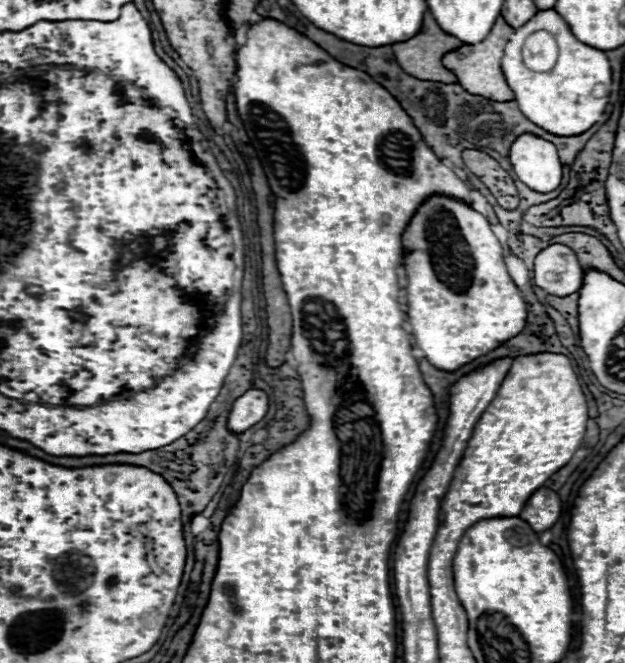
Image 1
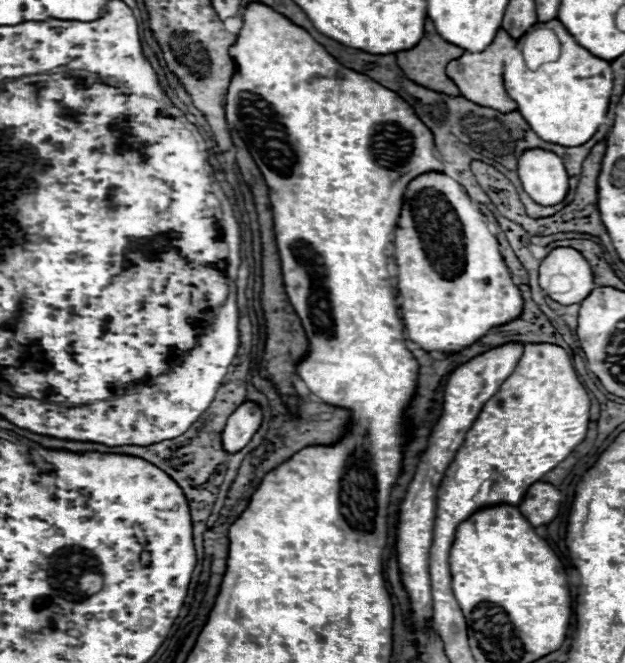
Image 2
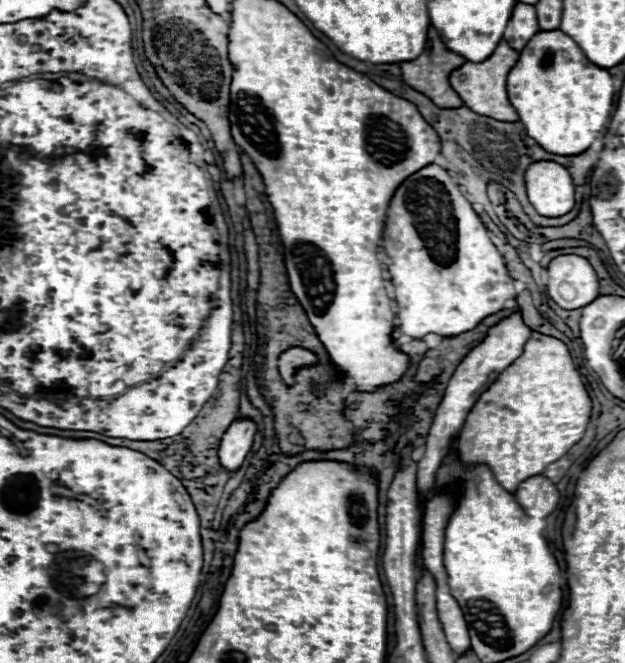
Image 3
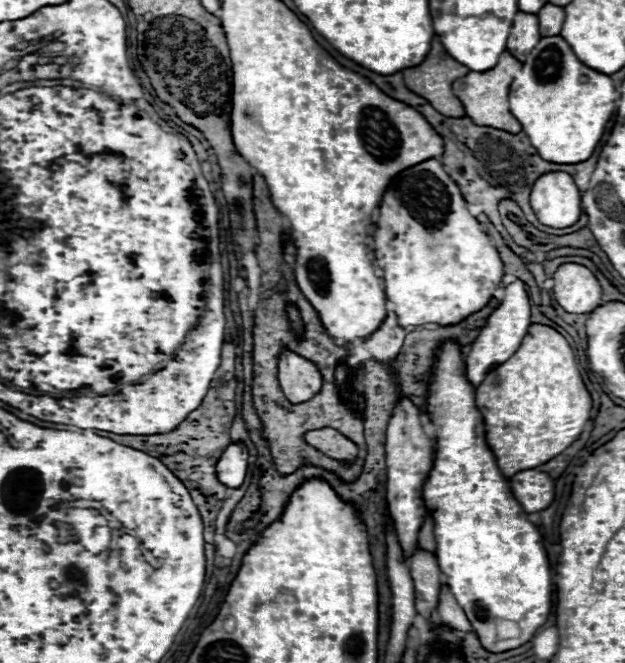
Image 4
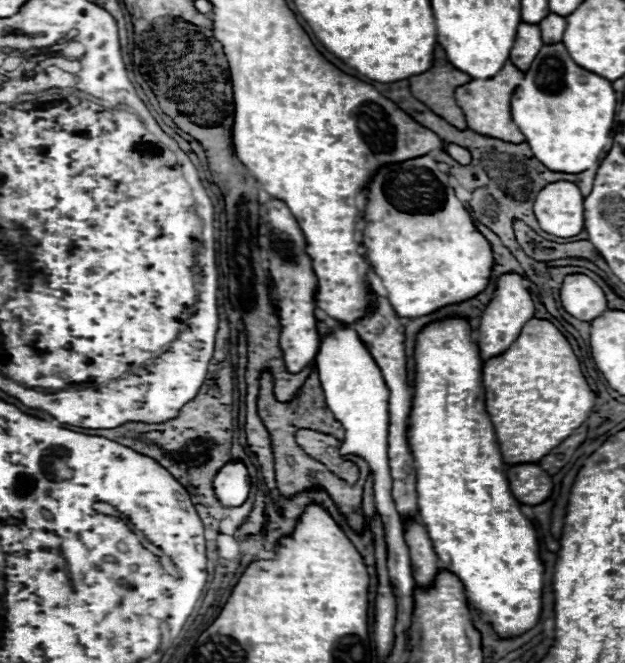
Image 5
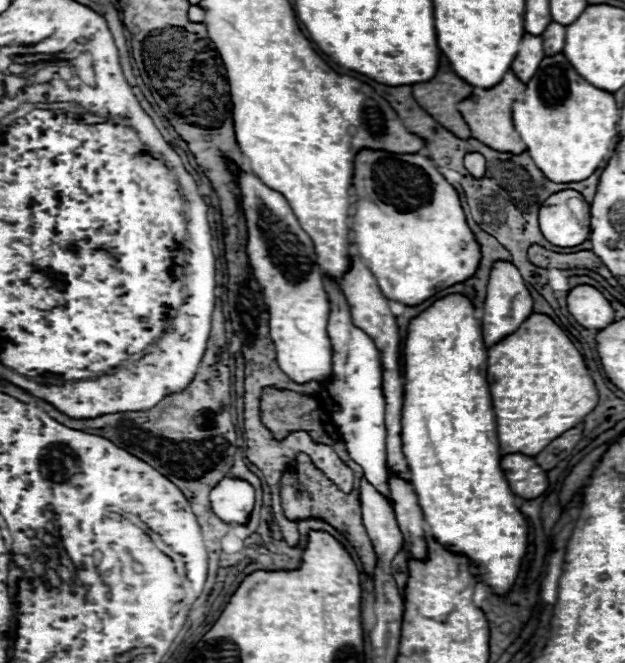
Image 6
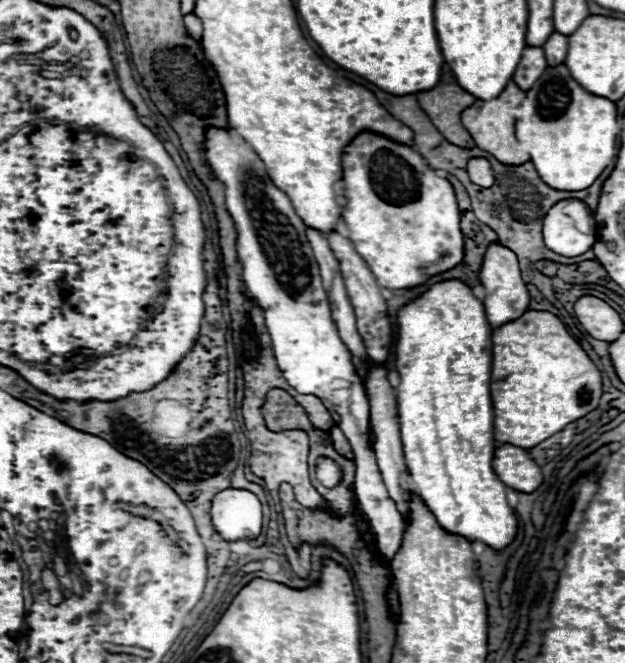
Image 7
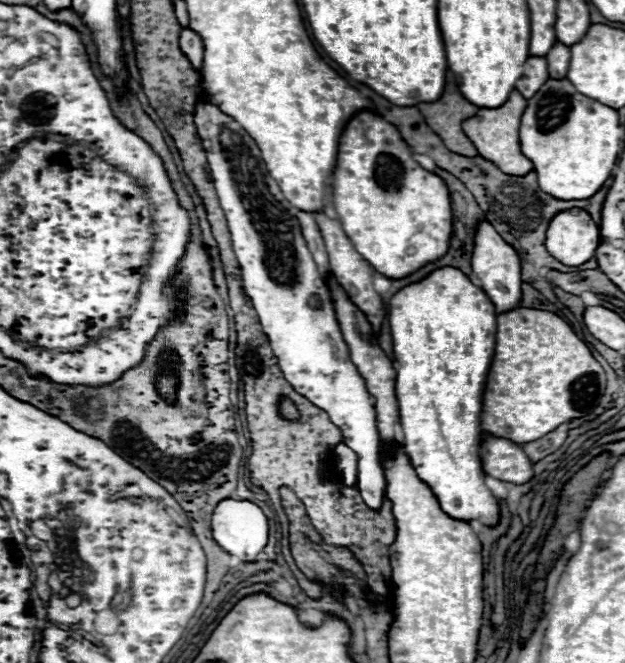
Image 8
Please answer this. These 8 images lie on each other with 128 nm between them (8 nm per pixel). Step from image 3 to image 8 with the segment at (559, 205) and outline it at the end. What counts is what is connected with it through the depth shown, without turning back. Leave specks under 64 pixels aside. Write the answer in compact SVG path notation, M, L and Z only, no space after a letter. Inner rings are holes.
M564 210L558 212L554 220L550 220L550 226L546 230L546 248L558 262L564 262L566 266L578 266L594 256L600 242L600 230L596 224L588 226L588 220L590 216L584 210L580 214L572 214L570 210Z

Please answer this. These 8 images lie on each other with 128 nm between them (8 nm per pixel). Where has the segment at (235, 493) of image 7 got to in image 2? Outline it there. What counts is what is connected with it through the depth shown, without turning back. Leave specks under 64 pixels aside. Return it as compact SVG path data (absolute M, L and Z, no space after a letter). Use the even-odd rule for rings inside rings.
M244 402L242 406L238 406L238 410L230 414L226 430L222 434L222 444L226 446L226 450L230 454L242 450L258 430L260 422L262 422L262 408L256 402Z

